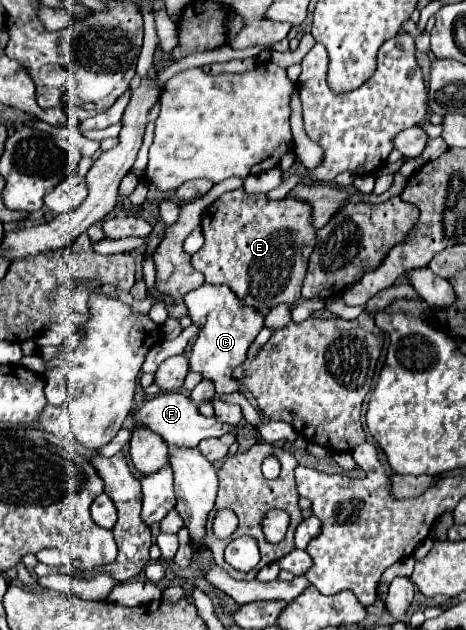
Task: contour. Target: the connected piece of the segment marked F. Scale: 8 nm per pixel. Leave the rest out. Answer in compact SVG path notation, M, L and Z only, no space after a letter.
M165 392L165 394L157 394L157 396L151 396L149 400L145 400L145 404L135 410L131 414L131 422L133 422L133 428L149 428L153 430L155 434L159 434L169 448L197 448L197 444L203 440L203 438L211 438L211 436L223 436L227 432L235 432L233 426L227 426L223 422L219 422L217 418L205 418L199 414L199 406L185 394L181 392Z

